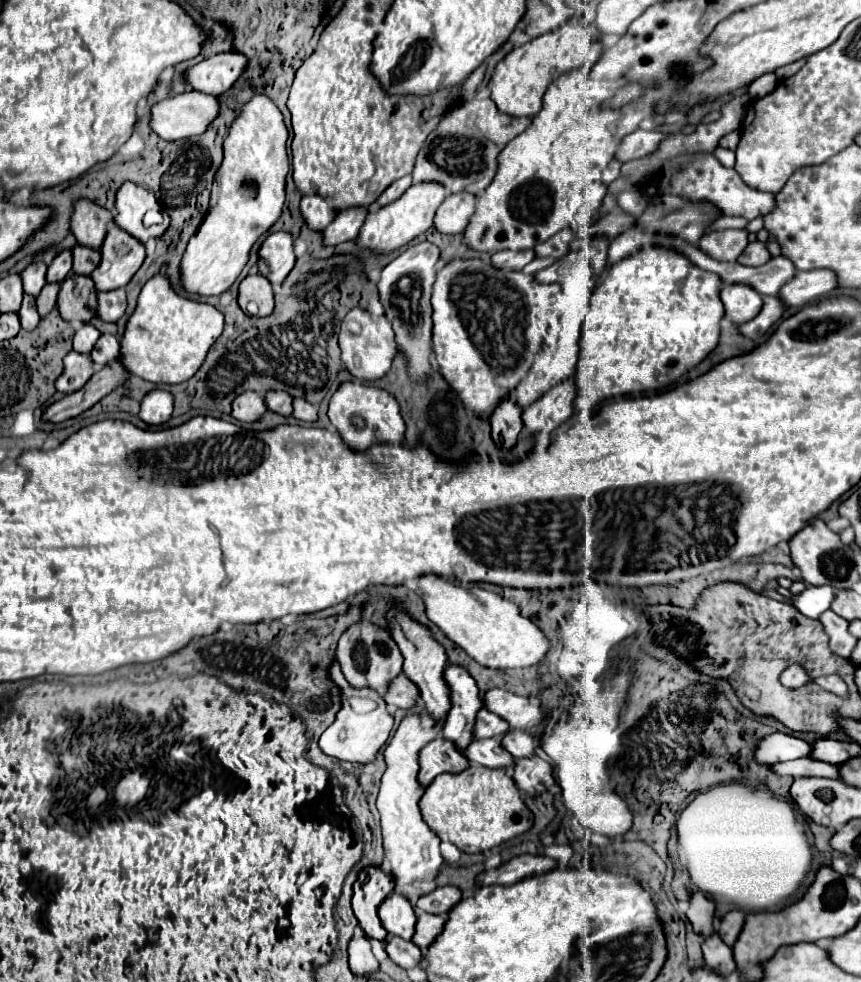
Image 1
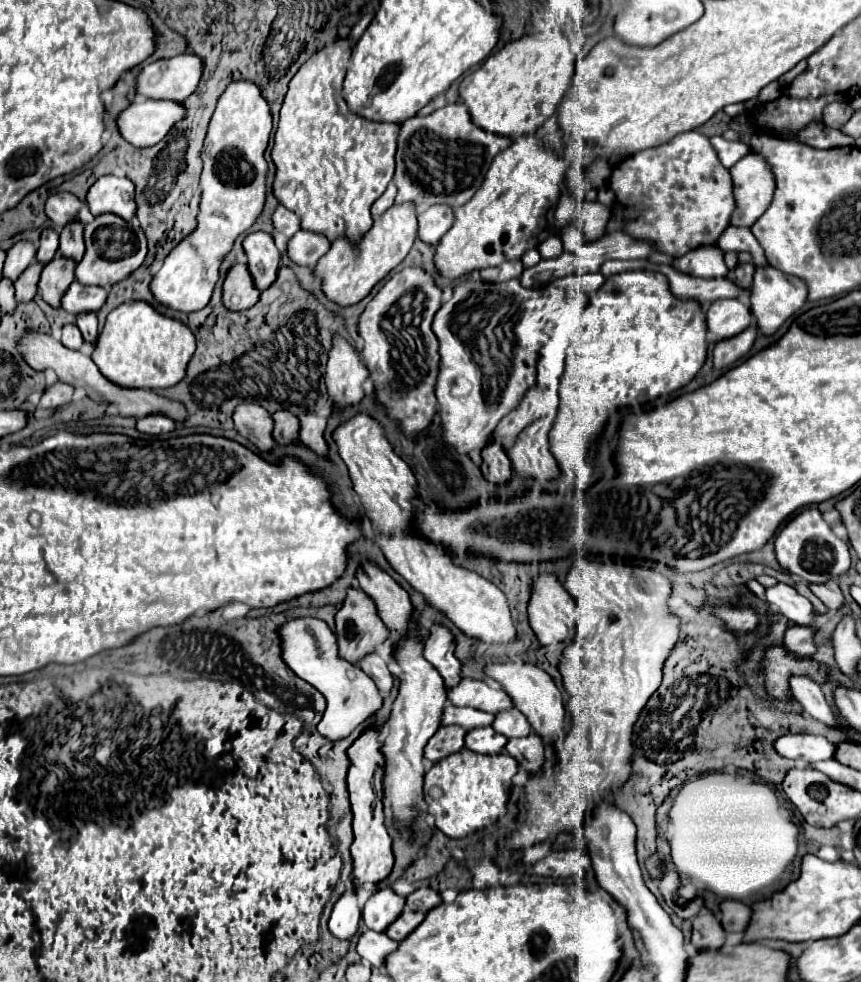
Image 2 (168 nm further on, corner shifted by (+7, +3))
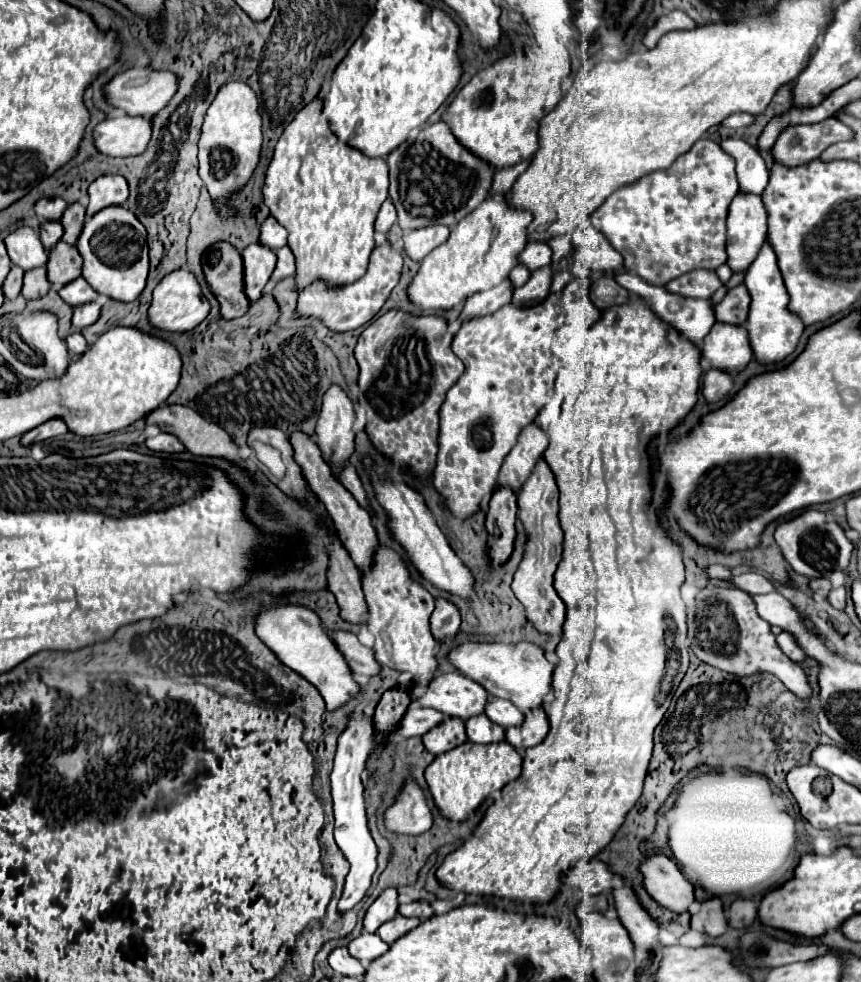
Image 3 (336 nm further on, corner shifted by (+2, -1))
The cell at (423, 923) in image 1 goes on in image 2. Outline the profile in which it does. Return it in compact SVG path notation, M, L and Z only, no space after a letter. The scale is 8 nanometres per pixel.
M404 910L404 912L392 922L392 926L386 930L386 934L388 934L392 940L400 942L400 940L404 940L422 920L424 920L424 914L422 914L422 912Z

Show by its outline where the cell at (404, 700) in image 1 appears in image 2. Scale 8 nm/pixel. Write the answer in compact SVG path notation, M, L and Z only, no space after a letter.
M388 636L386 641L377 647L374 654L366 654L366 658L358 660L358 666L374 680L378 690L386 696L392 688L392 674L388 669L391 661L391 637Z

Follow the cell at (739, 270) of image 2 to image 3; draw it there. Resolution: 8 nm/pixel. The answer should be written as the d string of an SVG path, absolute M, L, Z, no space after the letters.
M739 284L727 292L727 296L715 306L715 316L719 322L743 324L749 314L749 292L745 284Z

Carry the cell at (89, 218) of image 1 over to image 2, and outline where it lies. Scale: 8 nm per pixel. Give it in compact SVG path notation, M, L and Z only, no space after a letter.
M56 192L52 196L48 196L46 204L44 204L44 212L50 220L50 224L54 228L62 228L68 222L78 218L78 210L80 210L82 202L78 198L74 198L74 194L70 192Z

